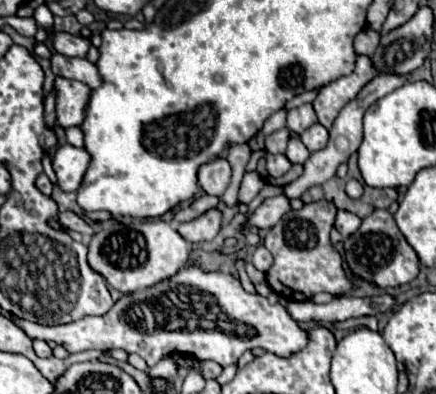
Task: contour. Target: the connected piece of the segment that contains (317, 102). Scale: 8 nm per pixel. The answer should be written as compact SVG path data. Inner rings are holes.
M356 57L356 65L354 65L354 71L350 75L344 75L344 77L338 77L336 81L328 83L326 87L322 87L322 91L318 93L318 97L314 99L314 111L318 115L318 121L330 129L336 115L340 113L340 109L352 101L358 91L370 83L374 79L376 71L372 67L372 61L370 57Z

